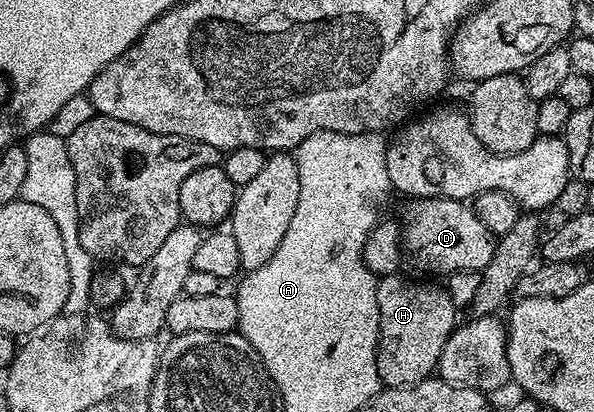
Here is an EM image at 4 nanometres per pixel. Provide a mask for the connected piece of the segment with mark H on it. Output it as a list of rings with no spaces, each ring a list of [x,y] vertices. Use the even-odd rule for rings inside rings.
[[[397,273],[383,275],[378,281],[376,298],[380,308],[380,332],[377,374],[379,383],[387,389],[414,386],[431,377],[437,369],[440,352],[458,322],[458,308],[452,304],[446,288],[439,283],[420,280]]]

